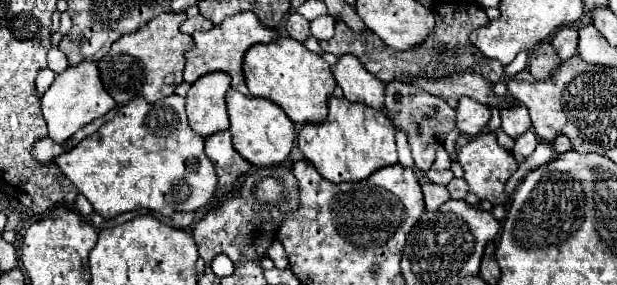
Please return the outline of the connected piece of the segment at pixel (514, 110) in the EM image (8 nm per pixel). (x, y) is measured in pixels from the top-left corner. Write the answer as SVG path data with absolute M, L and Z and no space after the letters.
M513 100L513 106L509 106L509 110L501 110L501 128L511 138L519 138L523 132L527 132L531 128L527 108L521 102Z

